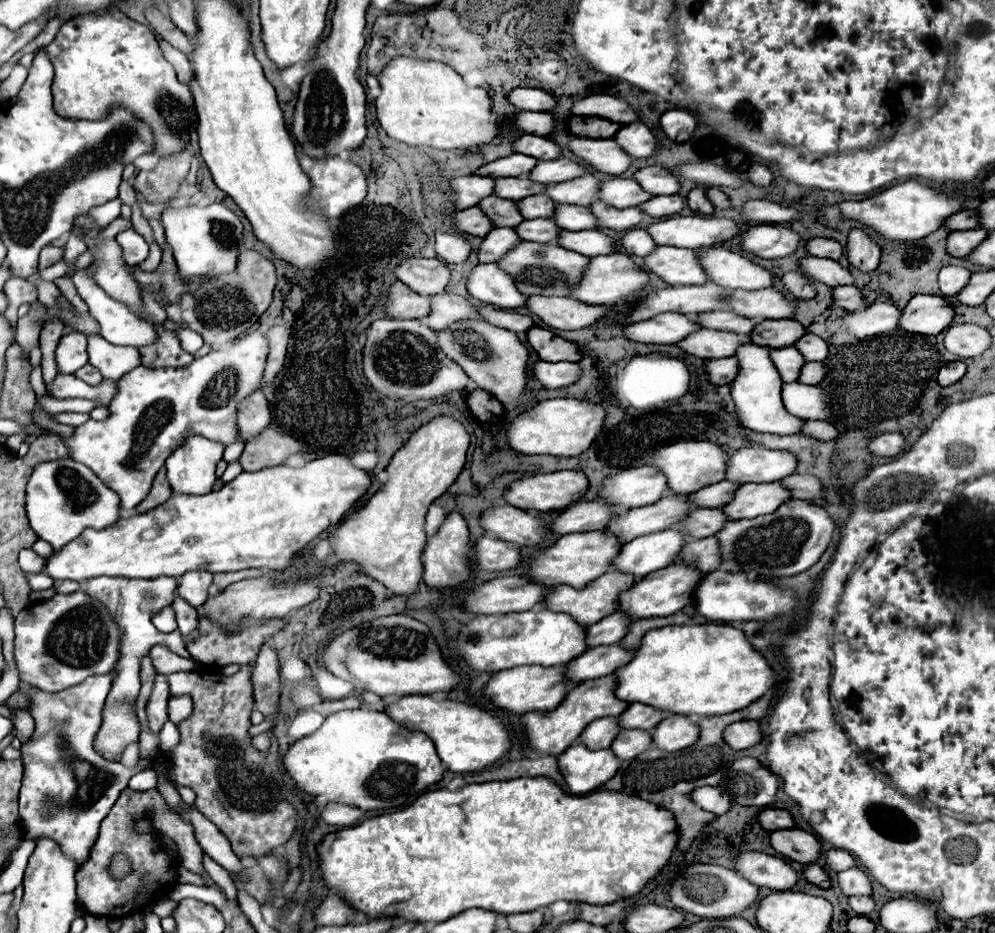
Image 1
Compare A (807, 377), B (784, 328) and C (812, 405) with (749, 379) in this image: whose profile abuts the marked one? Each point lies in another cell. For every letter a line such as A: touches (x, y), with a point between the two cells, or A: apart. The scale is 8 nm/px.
A: apart
B: touches (760, 345)
C: touches (786, 408)

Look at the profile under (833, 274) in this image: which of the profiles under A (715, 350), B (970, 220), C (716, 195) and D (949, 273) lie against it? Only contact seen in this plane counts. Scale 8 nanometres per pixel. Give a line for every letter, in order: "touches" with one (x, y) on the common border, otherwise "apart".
A: apart
B: apart
C: apart
D: apart

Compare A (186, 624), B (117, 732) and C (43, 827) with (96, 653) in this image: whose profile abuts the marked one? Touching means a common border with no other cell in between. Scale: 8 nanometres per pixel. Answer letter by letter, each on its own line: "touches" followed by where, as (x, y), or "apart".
A: apart
B: touches (110, 617)
C: touches (67, 687)

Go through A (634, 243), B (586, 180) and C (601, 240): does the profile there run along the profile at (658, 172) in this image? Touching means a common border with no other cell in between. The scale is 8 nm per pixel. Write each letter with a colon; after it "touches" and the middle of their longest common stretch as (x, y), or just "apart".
A: apart
B: apart
C: apart

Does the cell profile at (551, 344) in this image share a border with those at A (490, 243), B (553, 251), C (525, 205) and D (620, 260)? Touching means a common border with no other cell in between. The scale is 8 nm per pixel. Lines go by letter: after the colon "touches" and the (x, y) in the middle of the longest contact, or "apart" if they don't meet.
A: apart
B: apart
C: apart
D: apart

